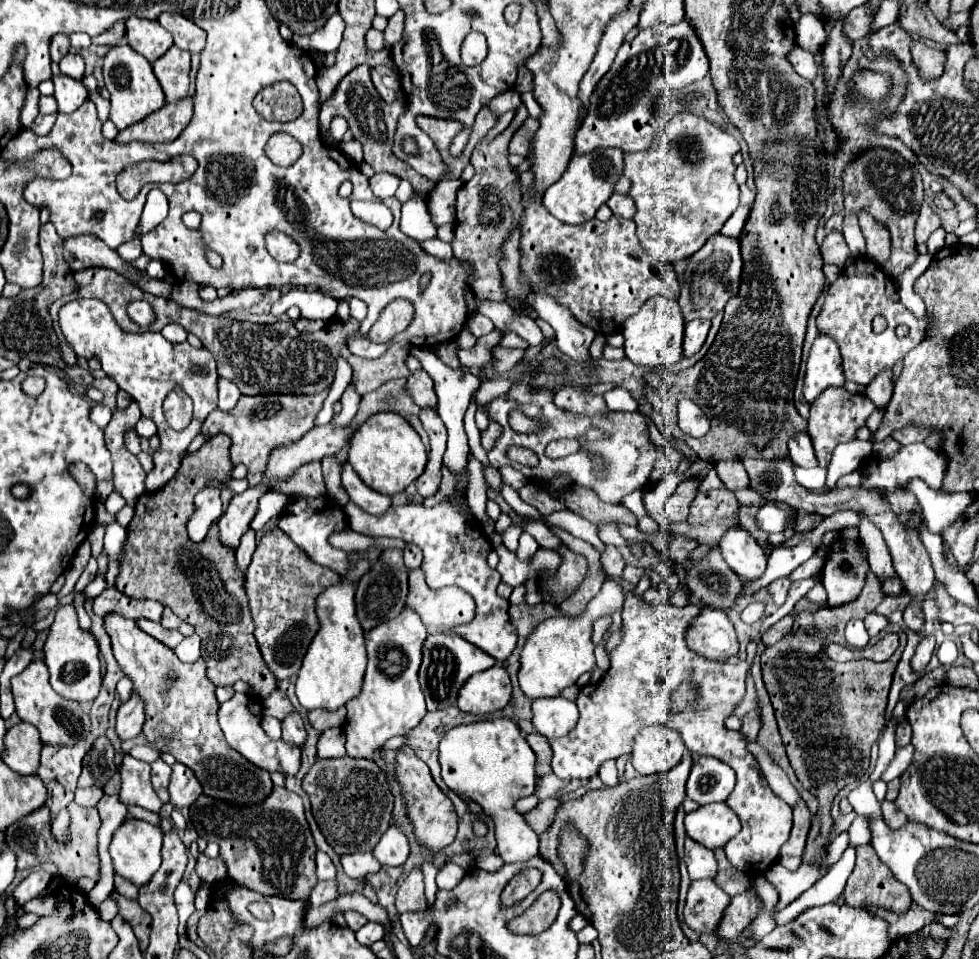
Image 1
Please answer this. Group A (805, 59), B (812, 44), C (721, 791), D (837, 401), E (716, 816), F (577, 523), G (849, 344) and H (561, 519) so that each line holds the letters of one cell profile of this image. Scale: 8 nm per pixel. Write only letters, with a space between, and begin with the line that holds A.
A
B
C
D
E
F H
G

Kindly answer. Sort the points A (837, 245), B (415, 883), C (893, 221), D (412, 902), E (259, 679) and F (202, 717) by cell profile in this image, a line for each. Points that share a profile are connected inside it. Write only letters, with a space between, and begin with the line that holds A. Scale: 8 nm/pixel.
A
B D
C
E
F

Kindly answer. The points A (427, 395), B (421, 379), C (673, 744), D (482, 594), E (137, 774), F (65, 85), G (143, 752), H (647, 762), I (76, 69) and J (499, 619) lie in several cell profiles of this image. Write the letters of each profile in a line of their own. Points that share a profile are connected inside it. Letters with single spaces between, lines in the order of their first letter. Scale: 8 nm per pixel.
A B
C H
D J
E
F
G
I

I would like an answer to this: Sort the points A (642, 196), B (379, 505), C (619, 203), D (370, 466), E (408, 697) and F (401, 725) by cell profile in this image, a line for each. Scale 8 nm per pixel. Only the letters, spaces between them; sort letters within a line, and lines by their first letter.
A
B
C
D
E F

